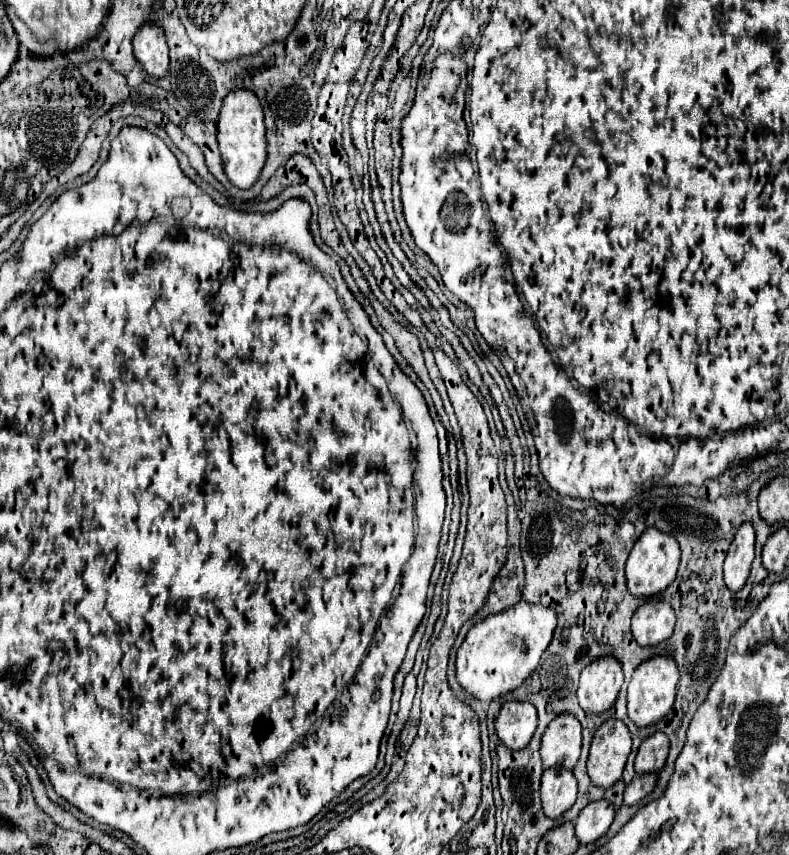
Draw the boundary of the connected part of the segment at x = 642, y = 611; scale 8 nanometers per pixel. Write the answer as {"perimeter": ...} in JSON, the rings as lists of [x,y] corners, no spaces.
{"perimeter":[[[649,600],[633,614],[633,636],[641,646],[653,646],[667,640],[675,628],[675,612],[665,600]]]}

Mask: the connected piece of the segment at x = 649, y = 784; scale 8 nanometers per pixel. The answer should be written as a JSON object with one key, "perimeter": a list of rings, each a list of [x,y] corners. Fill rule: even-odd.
{"perimeter":[[[635,774],[635,778],[625,786],[625,792],[623,792],[623,802],[627,806],[639,802],[641,798],[645,798],[653,786],[655,786],[655,780],[657,780],[657,774]]]}

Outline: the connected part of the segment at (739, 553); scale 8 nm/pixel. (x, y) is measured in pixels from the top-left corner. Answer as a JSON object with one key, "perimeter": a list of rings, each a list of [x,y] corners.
{"perimeter":[[[743,522],[733,538],[733,544],[727,550],[727,558],[723,564],[725,584],[731,592],[739,592],[749,576],[753,562],[753,544],[755,544],[753,526],[751,522]]]}

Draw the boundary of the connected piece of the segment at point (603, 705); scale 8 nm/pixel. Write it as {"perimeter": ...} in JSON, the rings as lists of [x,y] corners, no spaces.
{"perimeter":[[[599,656],[581,670],[581,682],[577,690],[579,704],[585,712],[609,710],[623,684],[623,670],[615,656]]]}

